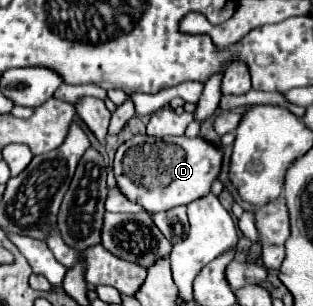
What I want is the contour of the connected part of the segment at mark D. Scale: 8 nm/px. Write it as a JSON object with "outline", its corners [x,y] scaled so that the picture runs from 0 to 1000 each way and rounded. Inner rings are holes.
{"outline":[[[441,438],[403,458],[364,516],[364,575],[390,634],[460,673],[473,693],[518,693],[671,634],[684,588],[703,575],[716,497],[645,444],[466,444]]]}

